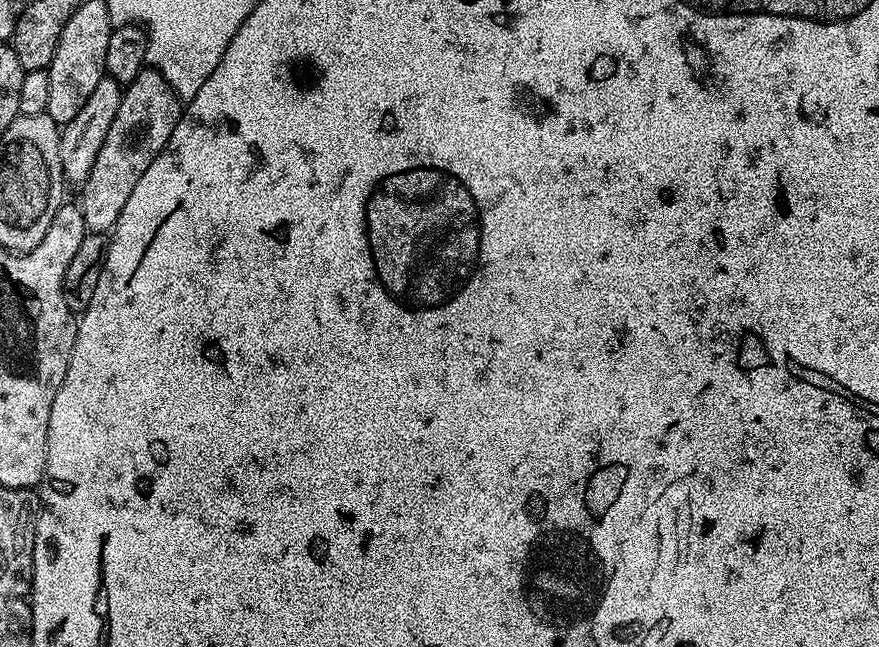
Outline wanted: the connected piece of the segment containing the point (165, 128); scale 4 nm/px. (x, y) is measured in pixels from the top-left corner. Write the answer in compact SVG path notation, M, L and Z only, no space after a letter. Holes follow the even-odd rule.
M151 66L141 68L138 78L134 78L134 82L127 85L123 89L123 93L124 97L118 106L118 114L114 114L114 123L110 125L110 131L106 133L106 142L102 142L102 150L98 150L98 158L94 158L94 170L90 170L90 178L82 186L81 192L84 193L81 194L80 200L78 199L84 226L88 232L111 233L112 227L118 222L118 214L122 214L126 201L130 199L130 193L134 191L134 186L138 186L138 170L146 170L146 166L150 166L150 162L154 162L154 158L166 146L174 126L180 120L182 111L180 97L164 81L162 74ZM138 124L144 124L144 140L136 146L124 146L124 156L122 156L122 152L120 152L122 142L128 144L128 140L124 140L124 132L132 126L138 126Z

